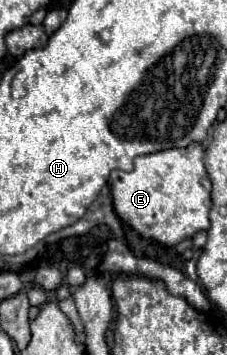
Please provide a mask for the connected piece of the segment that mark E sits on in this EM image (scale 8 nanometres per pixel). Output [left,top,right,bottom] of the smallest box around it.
[109,143,211,245]

